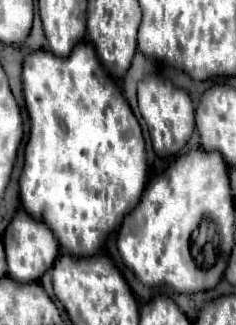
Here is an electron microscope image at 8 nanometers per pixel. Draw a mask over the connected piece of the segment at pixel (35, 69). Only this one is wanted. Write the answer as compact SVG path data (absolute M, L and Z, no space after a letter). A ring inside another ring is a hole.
M78 42L66 58L58 58L48 50L32 52L24 60L22 84L30 114L30 140L26 144L26 160L20 176L22 208L34 216L34 220L50 224L64 254L78 258L94 256L144 192L148 164L140 124L116 82L102 70L88 42Z

